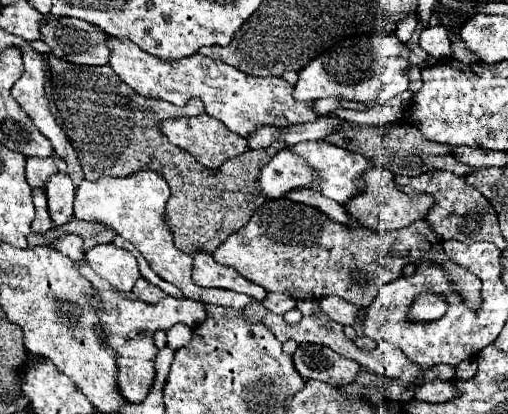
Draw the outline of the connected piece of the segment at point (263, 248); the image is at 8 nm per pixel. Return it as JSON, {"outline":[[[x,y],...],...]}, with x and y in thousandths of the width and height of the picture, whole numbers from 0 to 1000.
{"outline":[[[561,476],[537,481],[502,510],[482,548],[427,597],[419,626],[467,650],[482,674],[494,674],[530,708],[549,703],[577,722],[632,722],[663,713],[703,742],[726,742],[754,688],[793,664],[797,640],[825,640],[825,630],[837,626],[868,640],[884,659],[892,703],[900,703],[927,746],[943,746],[951,732],[943,669],[880,626],[868,577],[837,534],[817,534],[793,553],[746,568],[722,548],[687,553],[656,539],[636,524],[628,505],[612,505],[608,495],[593,495]]]}

